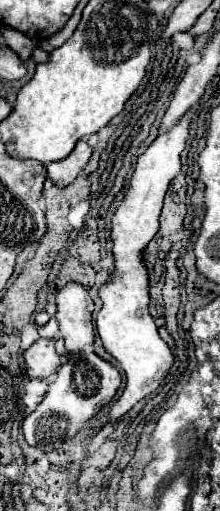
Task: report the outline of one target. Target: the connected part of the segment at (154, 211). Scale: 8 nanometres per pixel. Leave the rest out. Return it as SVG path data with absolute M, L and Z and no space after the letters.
M188 111L172 131L160 133L154 139L154 143L138 157L134 175L130 179L130 187L112 217L110 237L112 237L112 253L114 253L114 275L100 287L98 295L104 305L96 317L96 323L98 323L98 333L104 343L104 349L120 363L122 371L126 373L126 387L122 395L112 403L108 415L100 419L94 429L102 429L104 425L118 421L140 399L150 395L162 383L162 379L166 377L174 361L172 351L160 339L156 323L148 313L150 281L148 281L148 269L142 259L142 251L160 229L158 217L162 211L162 201L170 181L180 173L180 153L184 151L192 113L194 111Z

